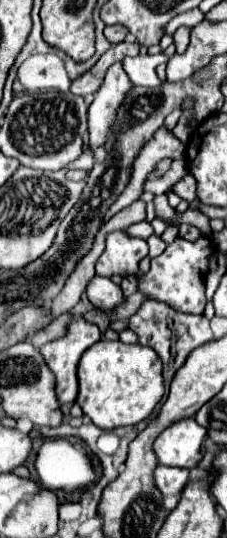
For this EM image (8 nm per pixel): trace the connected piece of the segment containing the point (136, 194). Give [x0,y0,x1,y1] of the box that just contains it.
[102,126,186,224]

